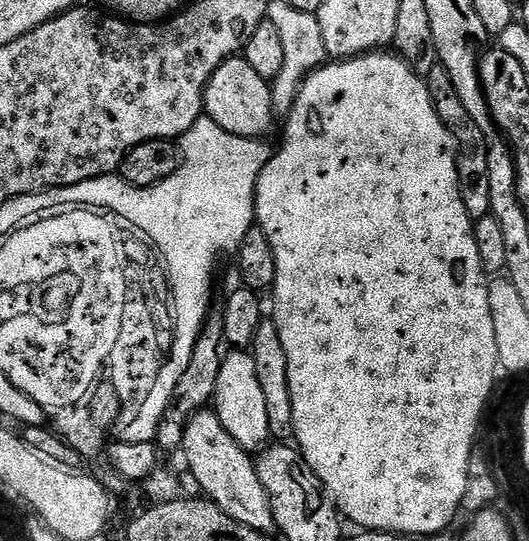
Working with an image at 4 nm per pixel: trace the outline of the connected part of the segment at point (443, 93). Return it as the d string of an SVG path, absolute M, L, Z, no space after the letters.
M439 64L431 68L427 81L435 110L439 112L439 118L443 120L443 124L447 124L451 136L457 142L457 171L463 204L470 218L476 220L487 216L491 208L491 180L487 176L487 152L490 143L485 138L483 128L479 128L475 120L471 120L471 112L463 108L463 100L459 100L459 92L455 92L455 84L451 84L451 76L447 76L447 68Z

